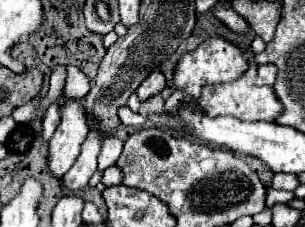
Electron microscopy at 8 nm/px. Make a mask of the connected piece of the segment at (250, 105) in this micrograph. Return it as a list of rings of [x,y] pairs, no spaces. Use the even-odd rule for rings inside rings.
[[[246,46],[244,54],[246,54],[246,60],[250,62],[248,72],[238,82],[232,82],[228,86],[214,86],[214,90],[206,90],[204,98],[198,98],[196,102],[200,102],[200,106],[204,106],[204,110],[208,110],[208,114],[212,114],[212,116],[228,116],[230,114],[240,120],[276,122],[276,118],[282,114],[282,102],[274,94],[272,86],[256,86],[256,74],[258,74],[258,64],[254,62],[256,54],[252,52],[250,46]]]

